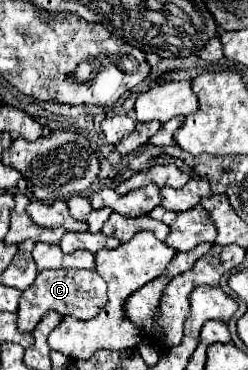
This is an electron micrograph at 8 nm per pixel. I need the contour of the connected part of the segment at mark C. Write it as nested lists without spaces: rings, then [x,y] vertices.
[[[48,269],[40,271],[36,281],[22,293],[18,307],[18,329],[22,333],[34,331],[38,321],[48,311],[58,311],[60,315],[72,315],[76,319],[92,319],[98,315],[100,307],[106,305],[106,283],[96,271],[88,269]]]

